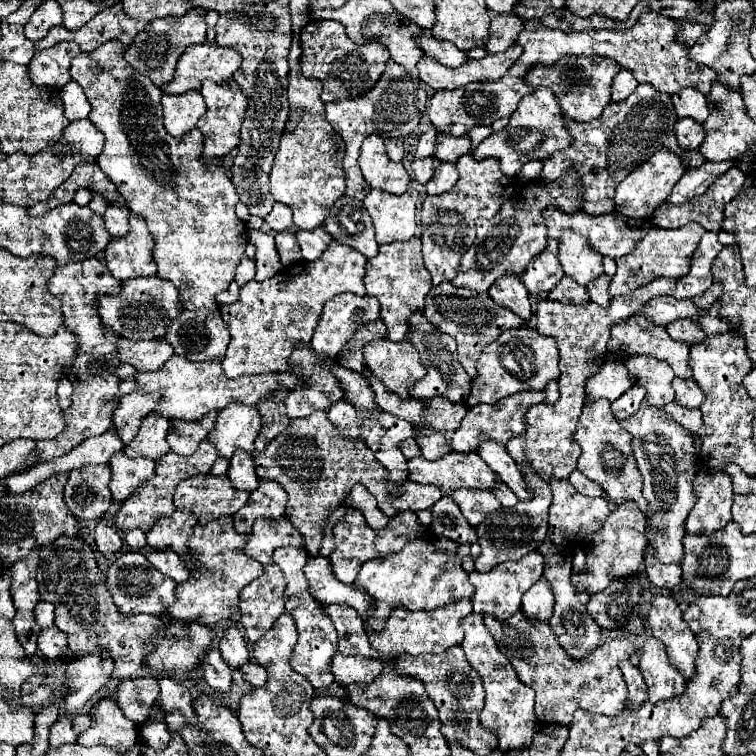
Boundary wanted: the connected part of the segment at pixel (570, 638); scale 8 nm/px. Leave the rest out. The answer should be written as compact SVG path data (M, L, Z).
M551 559L545 563L543 577L549 581L553 593L555 593L555 613L549 619L549 625L557 637L557 643L565 649L565 653L575 659L583 661L587 655L599 647L599 637L601 637L601 627L589 617L587 613L587 603L589 603L589 593L575 593L575 587L571 585L571 559Z

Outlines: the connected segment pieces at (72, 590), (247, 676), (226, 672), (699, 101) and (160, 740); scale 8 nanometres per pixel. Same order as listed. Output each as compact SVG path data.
M81 535L75 537L59 537L55 539L51 545L43 545L39 549L39 569L37 569L37 583L39 583L39 593L43 601L49 601L55 605L55 625L67 633L69 637L69 649L75 655L87 655L91 653L91 649L111 649L111 653L115 655L115 671L111 675L111 681L121 681L121 679L129 679L133 677L143 663L147 661L147 655L151 653L151 649L155 649L155 645L151 645L151 637L155 633L163 631L163 621L157 615L121 615L119 609L113 603L111 593L107 591L107 581L105 575L99 571L95 557L93 557L93 549L85 543L85 539Z
M253 661L241 665L239 671L243 673L243 679L249 681L253 687L259 687L259 685L263 685L263 683L267 681L267 673L265 673L265 669L263 669L261 665L253 663Z
M209 649L205 655L203 655L203 673L205 673L205 681L213 687L213 689L219 689L223 693L229 691L231 687L231 667L223 661L219 649Z
M683 89L679 95L675 93L671 97L671 103L679 117L691 117L699 123L704 123L710 114L706 98L695 89Z
M161 721L147 723L141 729L141 737L143 737L143 743L153 747L153 749L165 749L169 745L169 739L171 739L165 723L161 723Z

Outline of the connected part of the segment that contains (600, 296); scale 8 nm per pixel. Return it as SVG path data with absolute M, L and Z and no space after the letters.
M599 275L595 281L591 281L589 285L587 285L587 289L589 289L589 295L591 295L591 301L595 301L597 305L601 305L601 307L607 307L609 305L609 295L607 295L607 287L609 287L609 277L607 275Z

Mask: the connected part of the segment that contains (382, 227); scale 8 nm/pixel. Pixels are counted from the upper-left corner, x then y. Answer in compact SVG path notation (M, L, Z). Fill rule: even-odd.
M371 189L363 203L373 219L379 245L409 241L415 235L415 201L409 193L391 195L383 189Z

